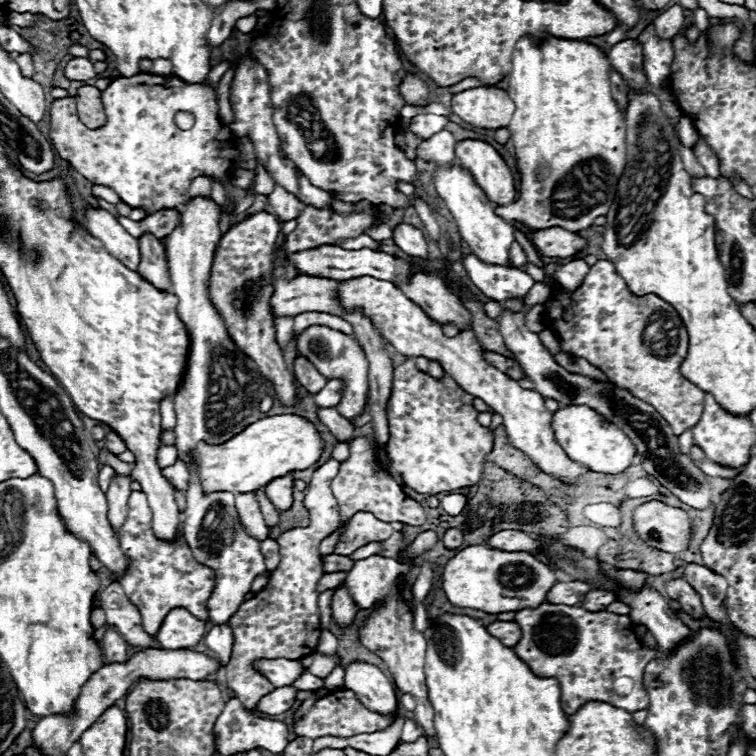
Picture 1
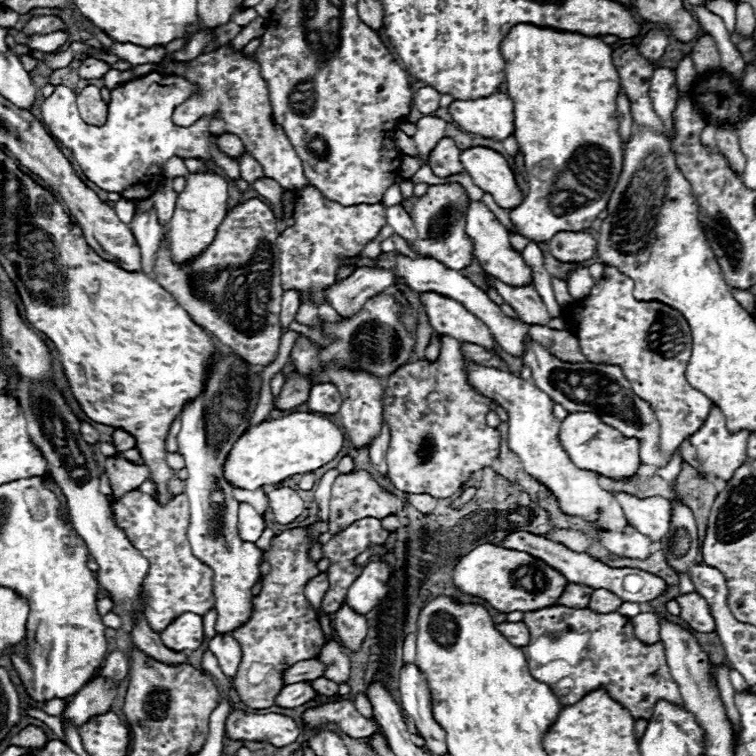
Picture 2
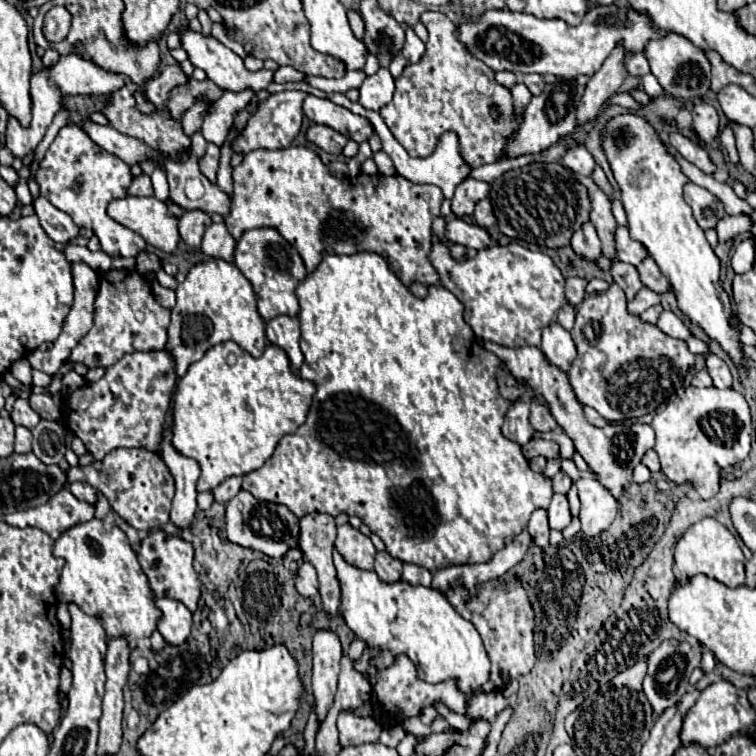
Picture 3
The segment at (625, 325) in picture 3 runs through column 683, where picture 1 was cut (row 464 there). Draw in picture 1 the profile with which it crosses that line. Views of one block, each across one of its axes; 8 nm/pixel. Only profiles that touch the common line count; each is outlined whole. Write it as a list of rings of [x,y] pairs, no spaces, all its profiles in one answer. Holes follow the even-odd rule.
[[[362,436],[362,438],[354,438],[348,446],[350,446],[350,456],[348,456],[348,460],[344,460],[340,464],[340,472],[330,484],[332,496],[336,498],[336,502],[340,506],[338,510],[340,510],[342,520],[352,518],[356,512],[364,510],[364,512],[378,516],[378,520],[402,522],[408,526],[422,526],[426,522],[424,506],[420,502],[416,502],[414,498],[410,498],[400,488],[400,484],[396,482],[392,472],[382,464],[380,454],[374,448],[372,440],[368,436]]]

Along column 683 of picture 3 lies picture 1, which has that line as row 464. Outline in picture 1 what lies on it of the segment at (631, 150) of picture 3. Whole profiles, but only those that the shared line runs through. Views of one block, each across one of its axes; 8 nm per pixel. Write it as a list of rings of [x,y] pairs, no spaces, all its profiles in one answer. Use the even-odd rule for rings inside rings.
[[[268,416],[256,420],[240,434],[224,444],[200,442],[192,452],[192,462],[198,464],[202,492],[252,492],[266,486],[270,480],[284,476],[292,470],[312,466],[322,454],[324,442],[318,430],[300,416]],[[178,456],[178,460],[172,464],[172,466],[166,466],[166,468],[160,468],[162,476],[166,476],[166,480],[170,482],[170,486],[174,486],[176,490],[180,492],[186,492],[188,486],[190,486],[190,470],[188,470],[188,464]]]

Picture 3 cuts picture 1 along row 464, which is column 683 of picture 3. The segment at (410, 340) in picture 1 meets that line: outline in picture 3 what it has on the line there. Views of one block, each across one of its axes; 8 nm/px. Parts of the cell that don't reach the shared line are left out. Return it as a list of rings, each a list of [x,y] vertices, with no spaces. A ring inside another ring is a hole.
[[[704,518],[698,524],[690,526],[686,534],[676,544],[676,572],[680,580],[688,580],[696,574],[706,574],[708,578],[714,578],[728,588],[736,588],[744,584],[744,564],[746,558],[736,542],[736,538],[730,534],[726,526],[722,526],[714,518]]]

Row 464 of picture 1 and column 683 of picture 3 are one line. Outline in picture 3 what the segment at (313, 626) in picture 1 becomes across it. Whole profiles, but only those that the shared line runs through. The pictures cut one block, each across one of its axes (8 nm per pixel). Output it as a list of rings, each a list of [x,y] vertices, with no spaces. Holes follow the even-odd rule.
[[[664,310],[664,312],[660,314],[660,318],[658,318],[658,328],[660,328],[664,334],[672,336],[672,338],[682,338],[682,340],[686,340],[686,338],[692,336],[692,332],[688,330],[688,326],[686,326],[672,310]]]

